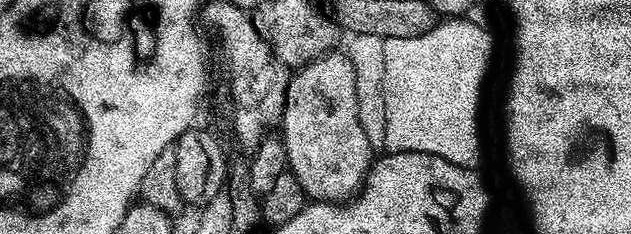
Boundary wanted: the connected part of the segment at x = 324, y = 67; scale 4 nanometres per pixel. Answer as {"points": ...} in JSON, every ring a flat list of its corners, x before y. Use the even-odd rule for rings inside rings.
{"points":[[329,52,303,63,288,80,282,119,287,169,298,180,298,184,302,184,307,197,318,202,344,200,353,192,359,191,364,184,364,176,371,170,374,161,372,142,364,131,364,122,353,90,354,74,355,71,349,70,348,61,342,52]]}

